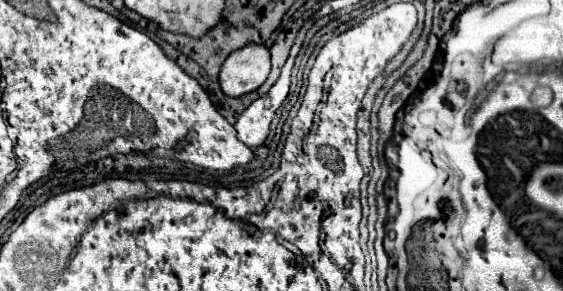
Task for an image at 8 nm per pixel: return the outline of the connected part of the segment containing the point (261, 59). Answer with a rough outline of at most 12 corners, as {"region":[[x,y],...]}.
{"region":[[248,43],[226,57],[222,93],[242,97],[270,73],[270,51]]}

